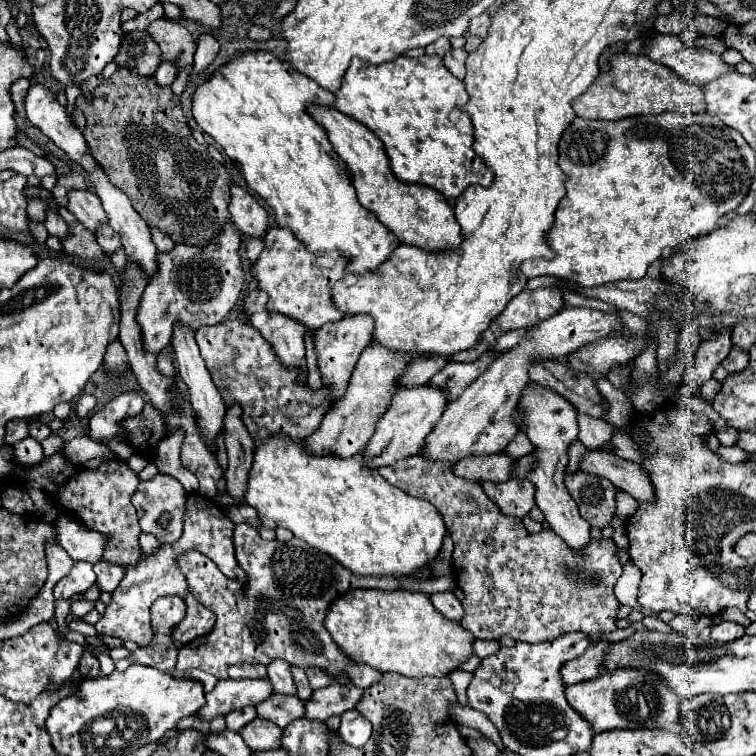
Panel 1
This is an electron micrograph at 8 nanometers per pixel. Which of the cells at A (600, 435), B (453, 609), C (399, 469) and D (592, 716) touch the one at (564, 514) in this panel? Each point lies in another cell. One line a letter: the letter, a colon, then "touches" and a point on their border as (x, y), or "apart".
A: touches (577, 426)
B: apart
C: touches (567, 544)
D: apart

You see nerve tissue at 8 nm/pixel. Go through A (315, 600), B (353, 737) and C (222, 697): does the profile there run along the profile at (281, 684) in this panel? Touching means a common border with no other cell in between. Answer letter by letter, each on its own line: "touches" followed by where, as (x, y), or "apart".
A: touches (280, 659)
B: apart
C: touches (270, 684)

